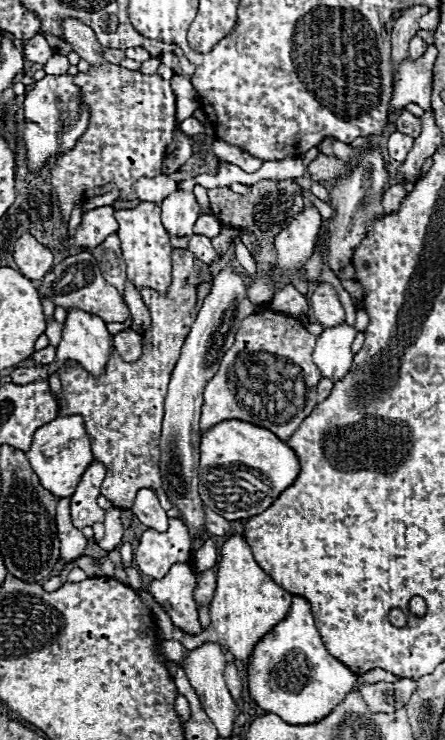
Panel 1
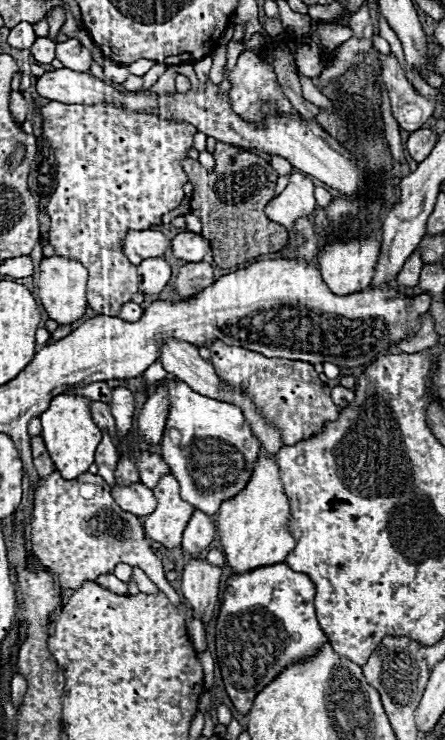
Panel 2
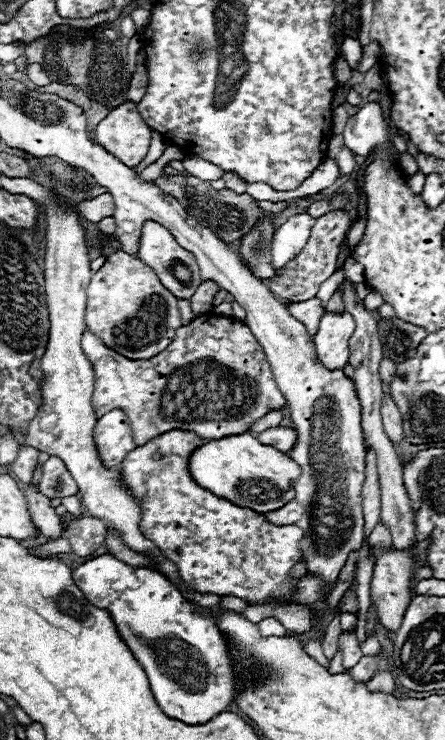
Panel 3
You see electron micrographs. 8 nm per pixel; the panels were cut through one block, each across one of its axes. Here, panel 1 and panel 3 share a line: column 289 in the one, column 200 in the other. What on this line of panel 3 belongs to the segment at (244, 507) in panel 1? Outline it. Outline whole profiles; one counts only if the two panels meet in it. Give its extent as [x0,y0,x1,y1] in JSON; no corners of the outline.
[188,432,300,514]

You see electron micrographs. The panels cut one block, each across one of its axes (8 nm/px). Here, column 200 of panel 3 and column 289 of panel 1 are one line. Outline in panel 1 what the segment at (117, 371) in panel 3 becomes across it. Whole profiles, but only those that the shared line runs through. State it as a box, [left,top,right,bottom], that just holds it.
[200,310,322,440]

